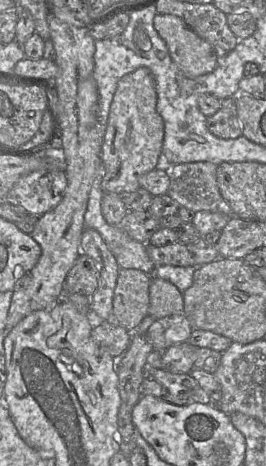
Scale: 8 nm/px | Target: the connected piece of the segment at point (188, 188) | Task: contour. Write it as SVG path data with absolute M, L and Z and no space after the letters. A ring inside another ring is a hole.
M194 162L167 166L170 185L166 194L180 207L194 213L209 211L233 216L218 188L218 165L211 162Z

